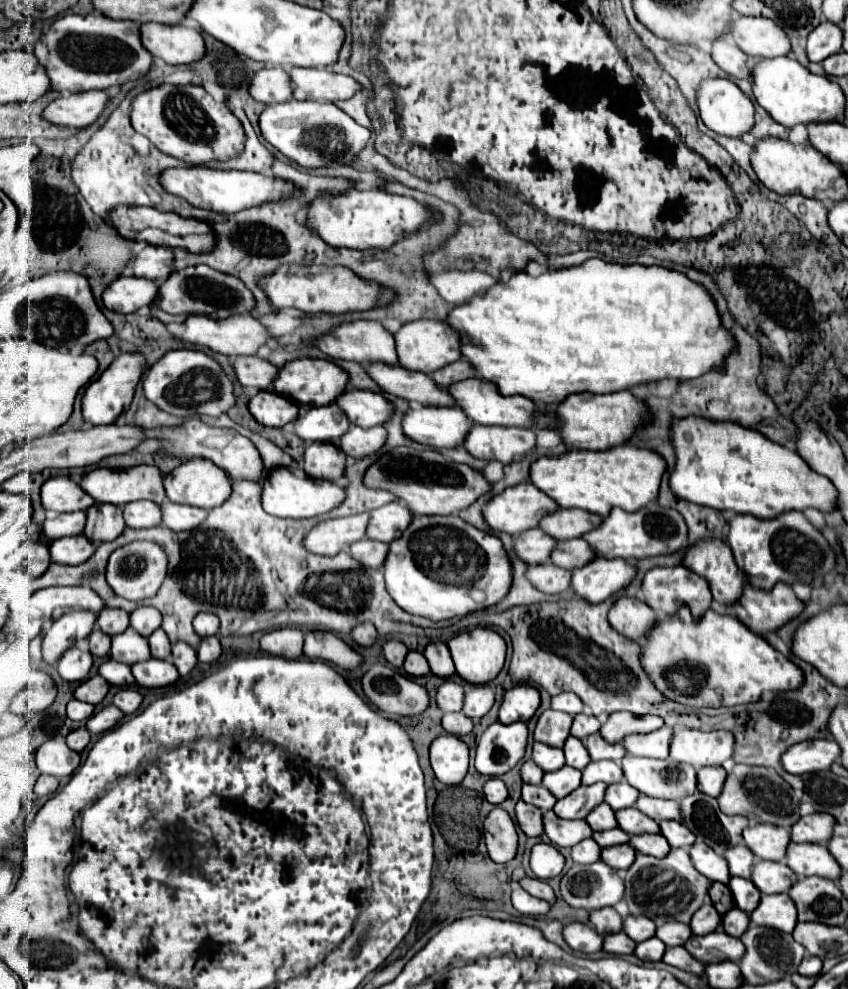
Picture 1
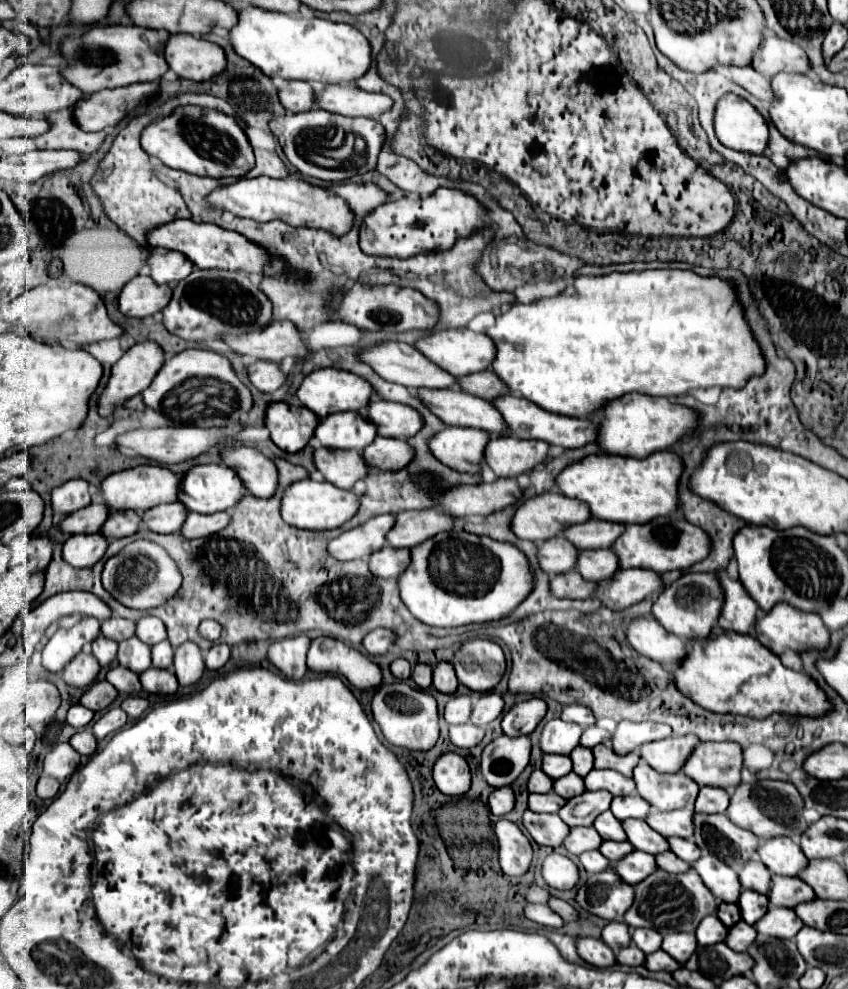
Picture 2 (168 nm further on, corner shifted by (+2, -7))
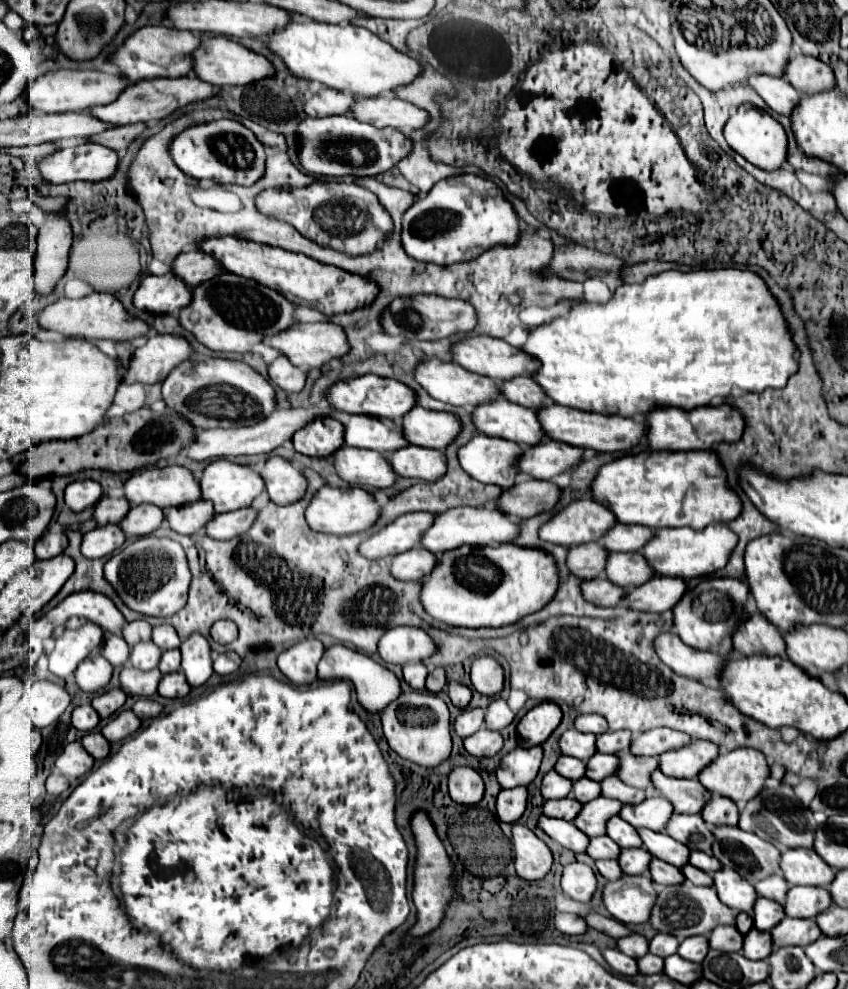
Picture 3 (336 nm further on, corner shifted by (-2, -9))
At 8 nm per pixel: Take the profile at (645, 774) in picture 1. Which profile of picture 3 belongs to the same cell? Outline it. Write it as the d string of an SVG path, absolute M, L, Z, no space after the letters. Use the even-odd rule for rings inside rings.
M655 770L651 784L657 794L673 804L677 814L699 814L711 798L711 792L705 790L697 778L669 778L661 770Z

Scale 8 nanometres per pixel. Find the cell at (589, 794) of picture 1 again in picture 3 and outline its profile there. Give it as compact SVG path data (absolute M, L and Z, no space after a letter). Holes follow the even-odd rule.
M599 796L587 804L583 804L579 816L575 816L573 824L585 832L589 838L593 836L601 836L605 834L605 824L611 816L619 814L621 810L621 802L619 800L611 800L605 796Z

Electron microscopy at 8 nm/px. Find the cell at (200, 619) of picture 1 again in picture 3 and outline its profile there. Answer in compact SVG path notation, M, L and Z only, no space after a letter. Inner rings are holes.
M219 620L211 626L211 638L219 644L231 644L237 638L237 626L231 620Z

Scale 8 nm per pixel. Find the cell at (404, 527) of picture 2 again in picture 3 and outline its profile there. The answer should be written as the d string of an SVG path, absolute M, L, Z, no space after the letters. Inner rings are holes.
M467 506L467 508L451 508L451 510L435 514L433 524L421 534L421 546L433 554L439 554L445 550L459 548L463 544L471 544L471 546L505 544L505 542L511 542L517 534L519 534L519 524L503 516L497 508L489 508L489 506L469 508Z

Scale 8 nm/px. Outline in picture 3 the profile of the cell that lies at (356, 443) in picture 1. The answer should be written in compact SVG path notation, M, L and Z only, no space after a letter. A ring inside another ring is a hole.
M405 446L387 454L387 460L397 476L417 478L425 482L435 482L445 474L445 454L431 448Z

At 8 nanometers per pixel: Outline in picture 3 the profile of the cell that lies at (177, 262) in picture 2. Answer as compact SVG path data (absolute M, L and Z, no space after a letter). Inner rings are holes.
M191 250L191 252L181 252L173 260L171 272L177 278L185 280L187 286L197 286L197 284L217 276L221 272L221 268L213 256L209 256L201 250Z

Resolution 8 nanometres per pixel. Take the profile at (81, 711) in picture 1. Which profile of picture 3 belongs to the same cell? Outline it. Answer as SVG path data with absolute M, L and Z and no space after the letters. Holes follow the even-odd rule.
M79 706L73 710L73 726L83 732L91 732L99 722L99 714L91 706Z

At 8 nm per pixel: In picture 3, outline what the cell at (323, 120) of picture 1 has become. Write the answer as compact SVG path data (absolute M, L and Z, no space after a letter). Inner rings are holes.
M345 114L325 118L305 118L297 126L299 162L313 176L377 176L391 170L411 152L411 140L395 128L375 128Z

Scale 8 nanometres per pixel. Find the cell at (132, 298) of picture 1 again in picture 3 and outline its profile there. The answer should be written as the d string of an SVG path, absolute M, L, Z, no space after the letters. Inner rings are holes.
M171 272L163 276L147 276L133 294L133 306L153 314L175 314L187 302L191 302L187 284Z

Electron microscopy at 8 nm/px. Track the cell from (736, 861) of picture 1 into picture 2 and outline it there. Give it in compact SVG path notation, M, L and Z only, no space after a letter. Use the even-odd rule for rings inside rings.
M747 862L743 870L739 870L739 880L745 890L755 890L759 894L769 894L771 888L771 872L763 862Z

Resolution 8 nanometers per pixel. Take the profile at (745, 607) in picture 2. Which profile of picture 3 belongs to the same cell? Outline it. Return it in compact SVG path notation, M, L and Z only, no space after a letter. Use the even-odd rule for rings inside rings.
M751 614L733 634L733 646L743 656L767 654L785 656L785 642L779 630L763 618L763 614Z

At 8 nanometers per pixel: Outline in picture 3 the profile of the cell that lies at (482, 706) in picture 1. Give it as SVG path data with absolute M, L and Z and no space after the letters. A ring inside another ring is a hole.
M493 698L491 704L487 706L485 726L489 730L503 730L513 722L513 718L515 718L515 712L507 706L507 702L503 698Z

